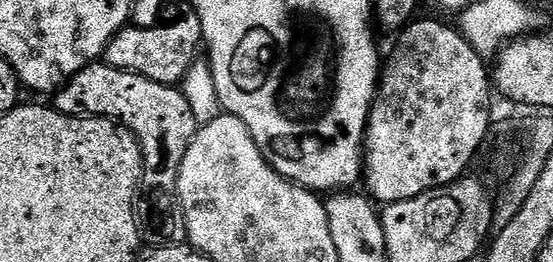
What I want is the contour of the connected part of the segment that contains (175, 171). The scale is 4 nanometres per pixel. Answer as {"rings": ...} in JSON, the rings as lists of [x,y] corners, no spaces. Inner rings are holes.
{"rings":[[[106,63],[87,65],[78,75],[61,85],[54,94],[54,108],[71,117],[107,117],[108,120],[125,125],[136,136],[140,143],[140,154],[144,157],[144,175],[142,178],[146,189],[152,194],[141,200],[138,205],[138,224],[140,236],[145,246],[149,245],[183,245],[188,241],[188,228],[183,213],[174,204],[176,197],[176,180],[182,167],[182,159],[186,159],[186,151],[196,135],[197,124],[190,111],[190,103],[186,103],[183,92],[179,88],[162,83],[154,83],[137,73],[127,73],[121,69],[110,67]]]}

